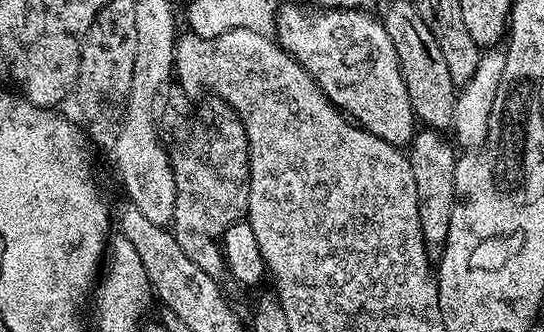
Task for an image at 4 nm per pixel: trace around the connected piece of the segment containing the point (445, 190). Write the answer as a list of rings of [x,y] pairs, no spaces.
[[[422,128],[411,142],[407,156],[415,174],[415,195],[419,199],[419,227],[423,227],[423,243],[430,262],[440,262],[447,231],[451,231],[451,207],[455,207],[455,163],[458,154],[445,142],[444,132]]]

